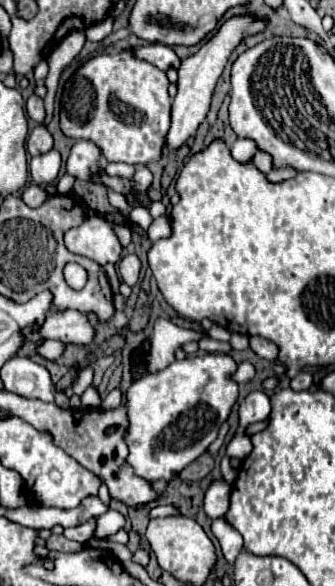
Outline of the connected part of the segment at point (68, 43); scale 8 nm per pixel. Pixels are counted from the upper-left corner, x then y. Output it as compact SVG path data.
M72 30L72 32L68 32L68 34L56 44L56 48L54 48L54 50L50 52L50 56L48 56L50 72L48 72L48 76L46 76L48 94L44 97L44 107L46 110L45 126L50 123L53 116L56 90L58 90L60 76L62 76L64 68L74 60L74 56L82 50L84 42L86 42L84 30Z

